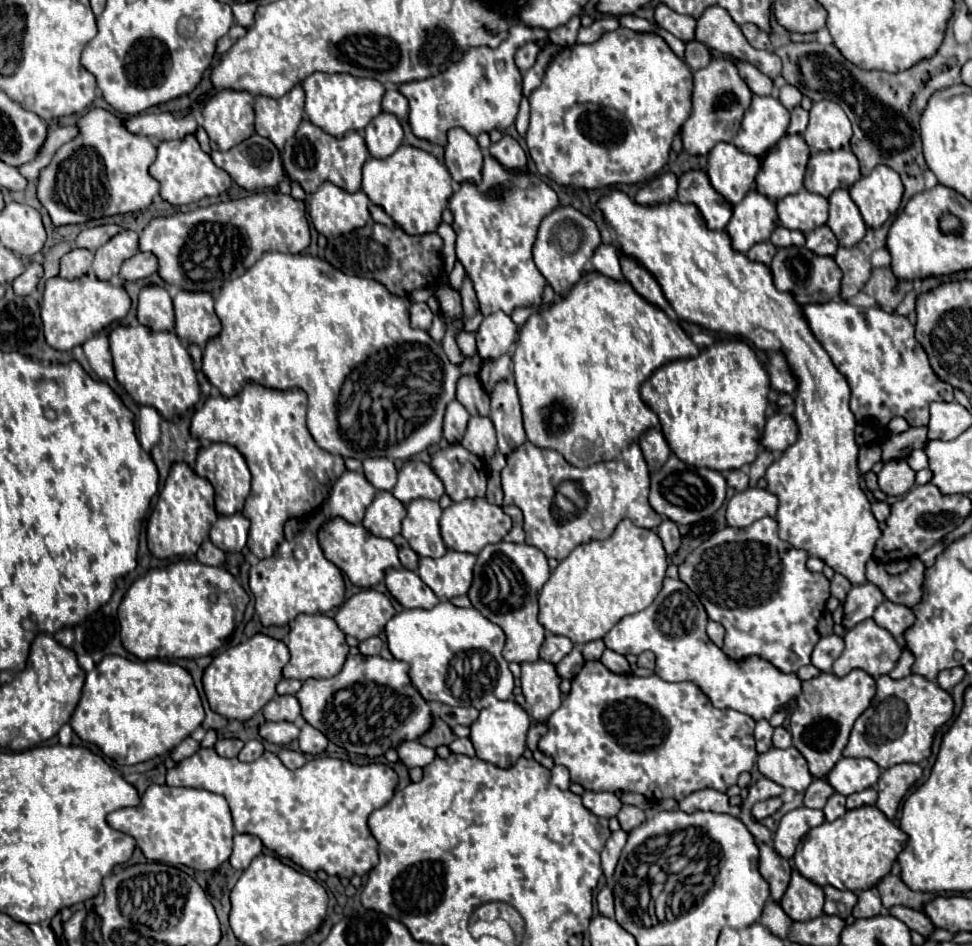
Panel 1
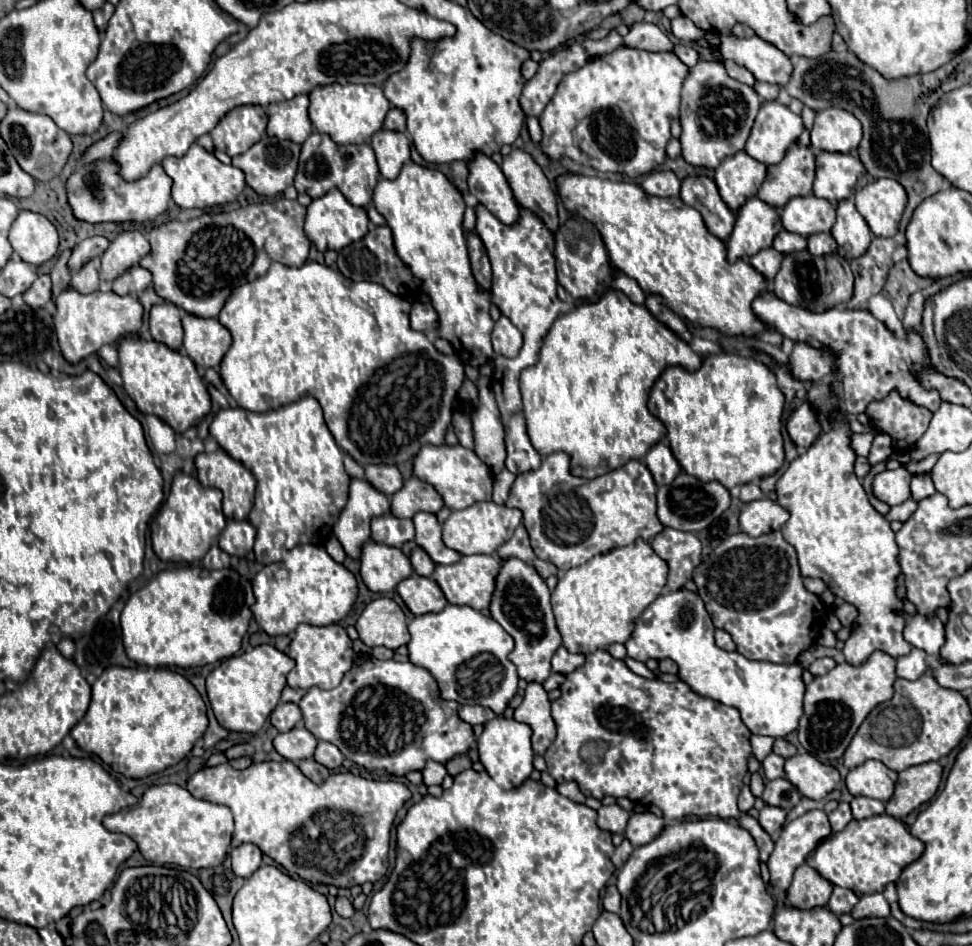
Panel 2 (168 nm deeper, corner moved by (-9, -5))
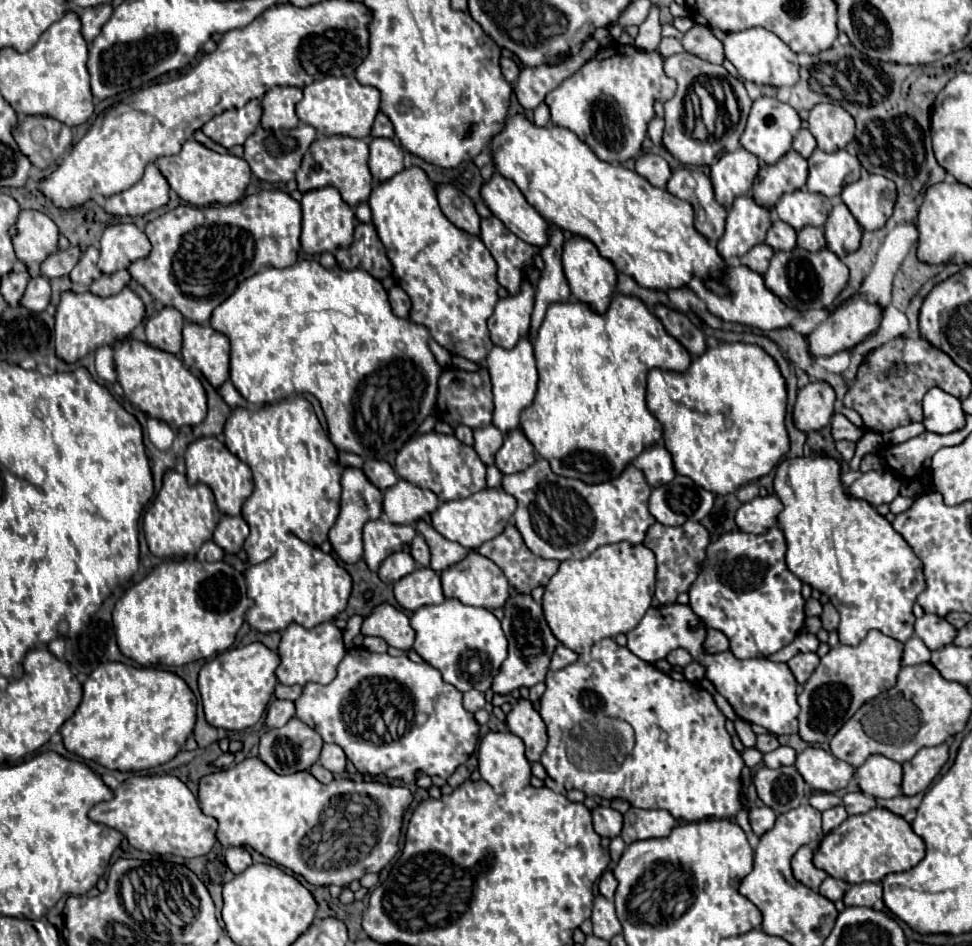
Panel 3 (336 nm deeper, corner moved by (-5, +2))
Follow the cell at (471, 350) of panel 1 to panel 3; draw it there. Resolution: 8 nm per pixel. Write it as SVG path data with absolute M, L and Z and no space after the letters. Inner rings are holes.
M419 167L405 169L395 177L391 177L387 183L375 183L371 191L369 207L373 213L373 225L377 229L377 235L385 245L385 253L391 261L393 279L411 299L409 321L427 327L431 337L441 347L445 347L451 355L465 357L473 363L483 363L487 353L493 347L489 339L487 319L491 317L493 307L499 299L497 265L489 255L487 247L483 245L483 241L475 235L465 235L465 231L455 227L441 213L439 203L435 199L435 187L431 185L425 171Z

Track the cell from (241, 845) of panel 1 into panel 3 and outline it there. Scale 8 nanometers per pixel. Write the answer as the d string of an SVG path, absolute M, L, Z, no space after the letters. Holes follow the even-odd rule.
M229 847L225 853L225 863L237 875L251 865L251 855L243 847Z

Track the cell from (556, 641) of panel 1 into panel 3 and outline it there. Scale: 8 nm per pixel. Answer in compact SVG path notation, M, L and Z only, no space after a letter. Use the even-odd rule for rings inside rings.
M559 645L555 649L553 659L551 659L551 671L559 671L559 669L563 669L563 667L575 663L575 661L577 661L577 653L571 651L571 649L567 649L565 645Z

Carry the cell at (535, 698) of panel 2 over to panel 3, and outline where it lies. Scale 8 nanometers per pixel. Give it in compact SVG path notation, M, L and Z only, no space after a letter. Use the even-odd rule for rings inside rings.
M519 699L513 705L513 711L507 715L507 725L513 735L517 735L525 745L525 757L529 763L539 761L547 745L547 729L541 715L533 709L531 701Z

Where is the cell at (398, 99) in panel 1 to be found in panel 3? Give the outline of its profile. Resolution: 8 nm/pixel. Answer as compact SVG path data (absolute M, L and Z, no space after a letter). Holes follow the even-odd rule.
M377 113L375 123L373 123L373 129L371 129L371 137L383 137L383 139L393 139L395 137L393 127L391 127L391 121L387 119L387 115Z

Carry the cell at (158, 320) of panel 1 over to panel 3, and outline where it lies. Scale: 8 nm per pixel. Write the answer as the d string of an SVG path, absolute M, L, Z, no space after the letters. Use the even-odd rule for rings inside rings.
M163 307L155 317L145 323L147 343L179 355L181 353L181 329L183 329L183 315L173 307Z

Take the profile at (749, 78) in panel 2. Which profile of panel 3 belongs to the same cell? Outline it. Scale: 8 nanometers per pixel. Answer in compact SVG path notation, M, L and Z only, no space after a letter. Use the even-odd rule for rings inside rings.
M693 25L693 29L689 29L683 39L683 49L695 57L701 57L709 63L723 63L725 55L723 55L723 45L719 39L713 37L713 33L703 27L703 25Z

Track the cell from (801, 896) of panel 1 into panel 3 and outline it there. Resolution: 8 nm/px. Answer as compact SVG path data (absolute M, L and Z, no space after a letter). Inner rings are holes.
M803 845L791 859L791 867L793 867L793 873L795 873L795 879L799 879L803 885L811 887L813 891L819 889L819 883L827 877L825 871L819 871L815 865L813 865L813 849L809 845Z

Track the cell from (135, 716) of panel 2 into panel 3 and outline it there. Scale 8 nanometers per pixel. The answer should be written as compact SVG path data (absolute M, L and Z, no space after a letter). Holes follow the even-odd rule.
M101 663L83 683L83 701L75 715L61 727L63 745L69 753L95 761L107 769L143 771L171 761L185 745L195 725L197 699L187 683L171 671L133 667L125 663Z

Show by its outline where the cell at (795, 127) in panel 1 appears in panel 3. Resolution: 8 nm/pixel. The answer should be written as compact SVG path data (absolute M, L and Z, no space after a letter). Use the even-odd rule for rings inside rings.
M801 129L801 131L797 133L795 141L793 141L793 149L795 149L795 151L801 155L801 157L809 159L815 147L817 147L817 141L815 141L815 137L813 137L813 135L811 135L807 129Z

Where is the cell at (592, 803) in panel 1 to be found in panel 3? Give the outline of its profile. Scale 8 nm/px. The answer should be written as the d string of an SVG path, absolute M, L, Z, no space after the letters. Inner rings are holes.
M597 807L593 811L593 827L601 837L617 837L621 833L623 815L611 807Z

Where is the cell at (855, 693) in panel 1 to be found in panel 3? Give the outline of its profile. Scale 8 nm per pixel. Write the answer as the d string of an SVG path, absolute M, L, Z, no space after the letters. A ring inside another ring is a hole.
M869 631L867 637L855 645L837 645L829 649L825 657L807 679L803 693L799 695L799 735L807 743L827 743L839 727L851 719L851 715L869 699L895 687L897 673L901 671L903 643L883 635L881 631Z

